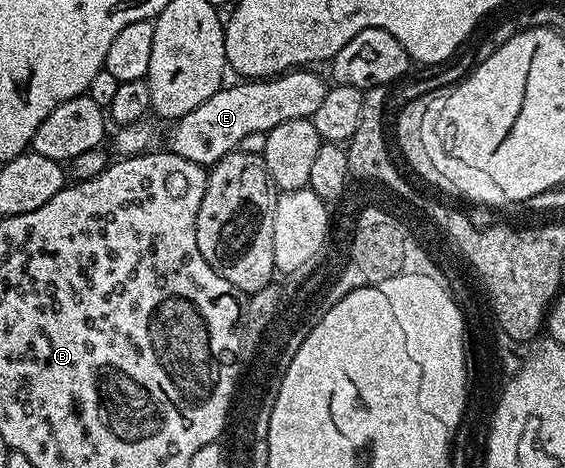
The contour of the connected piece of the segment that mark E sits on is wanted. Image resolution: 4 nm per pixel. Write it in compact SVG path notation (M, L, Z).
M298 68L278 74L275 78L241 80L238 86L226 85L217 90L215 96L211 96L211 100L203 100L195 112L187 112L187 116L176 119L170 125L173 127L169 130L168 153L212 168L223 156L238 149L251 132L268 134L271 128L287 120L312 119L315 108L323 104L327 82L311 71L309 68Z

